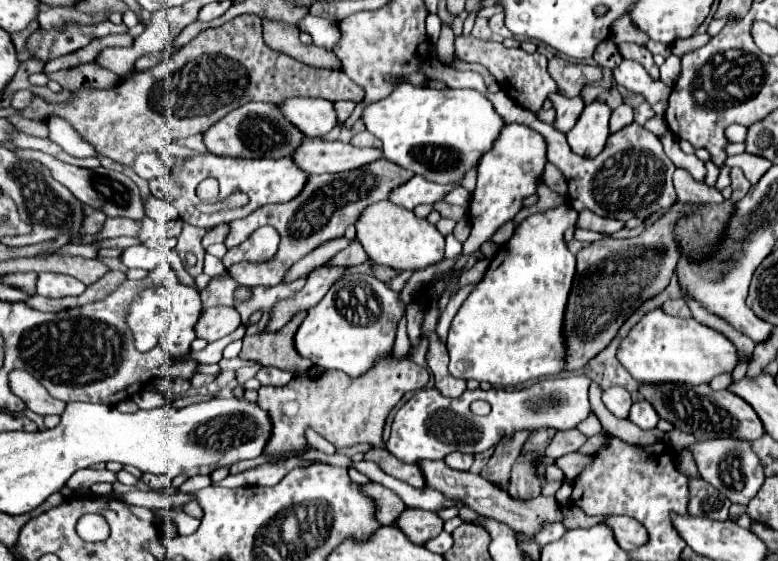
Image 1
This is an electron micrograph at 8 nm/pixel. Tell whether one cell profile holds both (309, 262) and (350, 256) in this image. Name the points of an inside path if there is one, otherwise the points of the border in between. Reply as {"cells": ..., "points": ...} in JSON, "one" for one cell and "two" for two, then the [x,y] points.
{"cells":"two","points":[[325,266],[325,264],[330,259],[332,259],[332,257],[334,257],[334,255],[336,255],[338,251],[345,249],[350,242]]}

